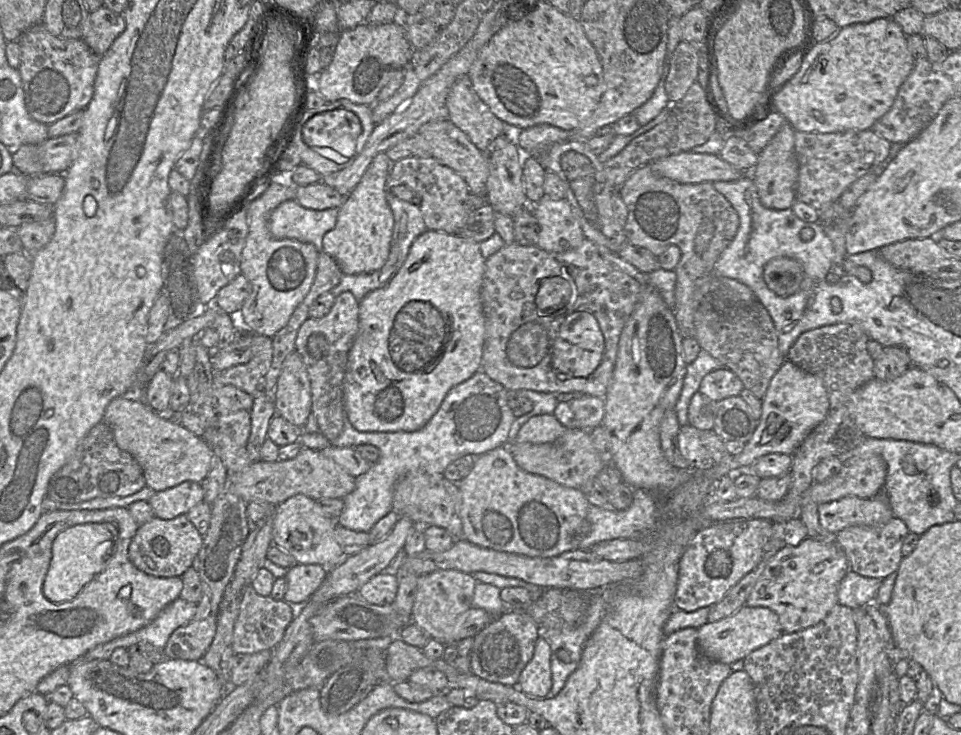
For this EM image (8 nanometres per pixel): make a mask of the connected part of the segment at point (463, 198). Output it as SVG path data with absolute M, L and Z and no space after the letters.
M405 157L392 163L388 186L398 184L404 184L420 195L419 208L427 230L456 234L472 211L467 202L470 193L467 183L455 171L433 157Z

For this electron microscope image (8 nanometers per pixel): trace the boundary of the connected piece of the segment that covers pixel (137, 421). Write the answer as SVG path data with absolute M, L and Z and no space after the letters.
M134 397L114 398L106 407L103 421L112 429L118 447L128 452L142 467L146 486L155 491L175 487L185 481L201 483L207 476L214 452L208 444L181 424L172 422L154 411L146 402Z

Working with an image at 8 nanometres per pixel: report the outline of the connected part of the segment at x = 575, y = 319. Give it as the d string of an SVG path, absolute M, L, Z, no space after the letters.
M575 312L563 321L553 346L553 367L568 377L587 377L602 361L604 342L596 318L588 312Z

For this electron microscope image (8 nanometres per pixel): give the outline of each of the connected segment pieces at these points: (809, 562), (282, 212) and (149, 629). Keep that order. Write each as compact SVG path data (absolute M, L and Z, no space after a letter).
M807 537L798 546L785 545L770 559L745 605L774 611L779 617L783 634L807 629L820 623L838 604L838 587L849 570L847 557L837 543L822 543Z
M295 199L287 200L270 213L268 228L275 239L309 243L320 253L324 235L336 225L338 209L307 209Z
M177 598L168 604L148 625L134 632L119 636L90 649L82 658L85 661L107 660L119 648L128 648L139 642L149 642L163 650L171 634L179 627L188 624L194 617L197 604Z

